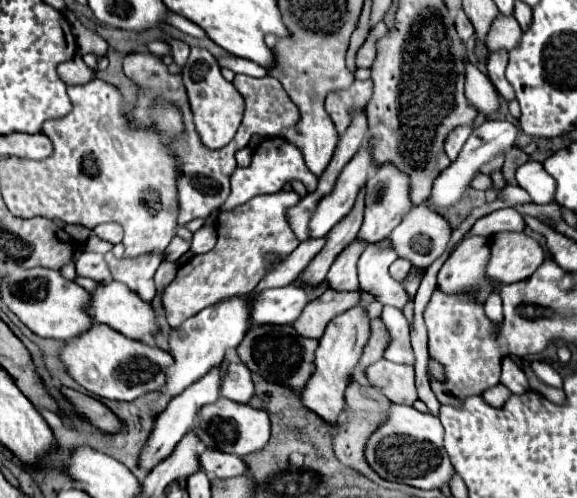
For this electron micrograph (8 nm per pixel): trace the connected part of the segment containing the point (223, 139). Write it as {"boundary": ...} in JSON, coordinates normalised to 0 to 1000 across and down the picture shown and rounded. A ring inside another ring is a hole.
{"boundary":[[[336,94],[329,102],[329,114],[315,139],[315,167],[326,187],[340,267],[343,267],[350,291],[360,291],[360,299],[385,299],[388,291],[395,291],[419,243],[423,199],[406,179],[406,171],[385,155],[374,118],[357,98]]]}

